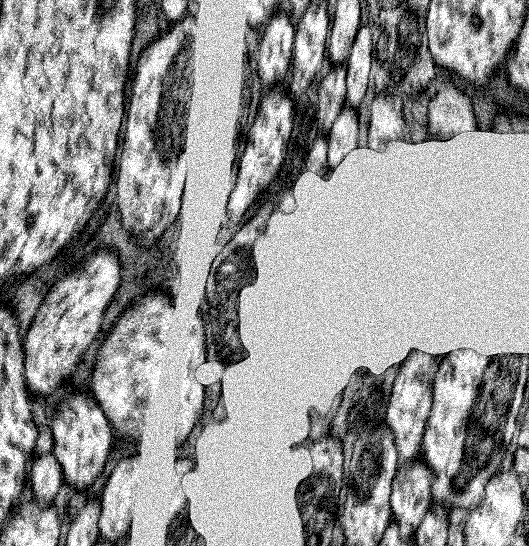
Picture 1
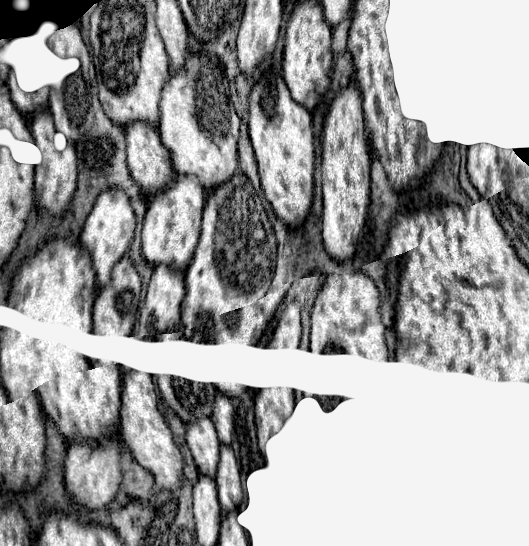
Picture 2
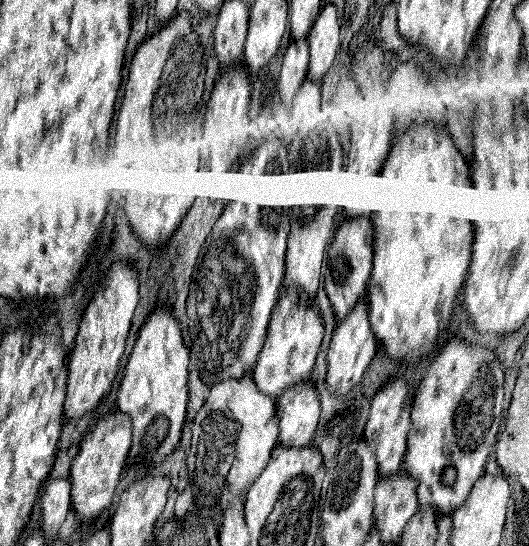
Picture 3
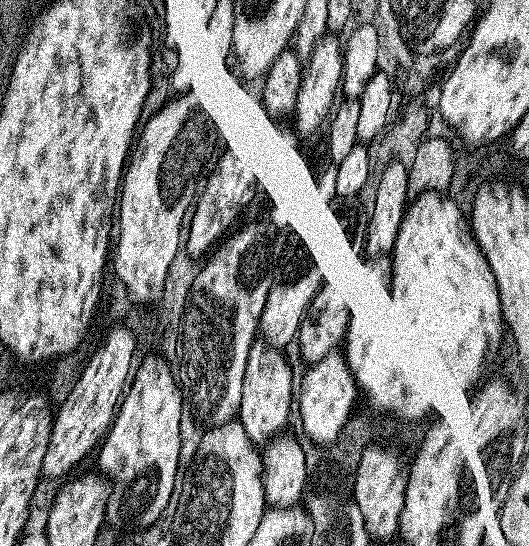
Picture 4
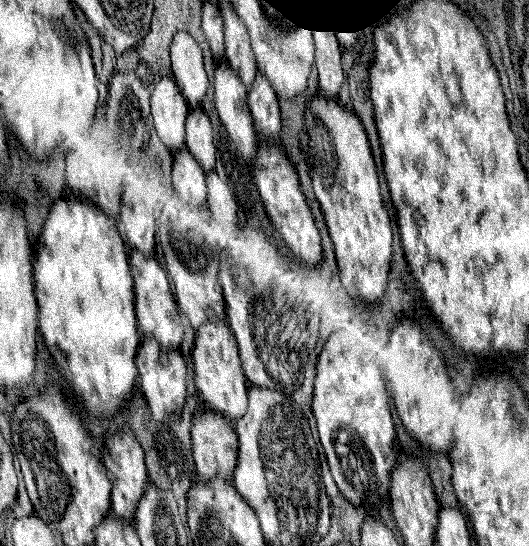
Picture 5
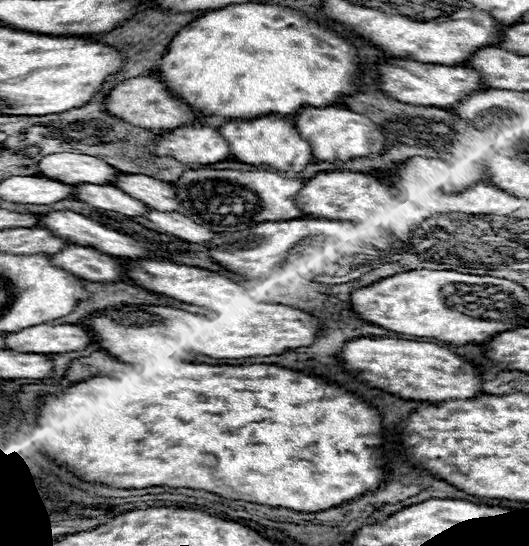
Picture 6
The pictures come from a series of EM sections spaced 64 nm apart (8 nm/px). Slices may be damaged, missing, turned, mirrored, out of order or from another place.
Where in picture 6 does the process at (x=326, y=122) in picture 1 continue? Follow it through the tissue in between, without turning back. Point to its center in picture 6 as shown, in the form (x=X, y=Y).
(x=105, y=197)

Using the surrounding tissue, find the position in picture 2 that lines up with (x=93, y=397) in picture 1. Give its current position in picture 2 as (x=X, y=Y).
(x=307, y=108)

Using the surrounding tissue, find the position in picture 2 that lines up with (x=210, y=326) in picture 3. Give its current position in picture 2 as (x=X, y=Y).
(x=249, y=224)

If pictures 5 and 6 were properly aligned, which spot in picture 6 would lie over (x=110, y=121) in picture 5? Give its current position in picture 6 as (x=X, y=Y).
(x=72, y=121)

